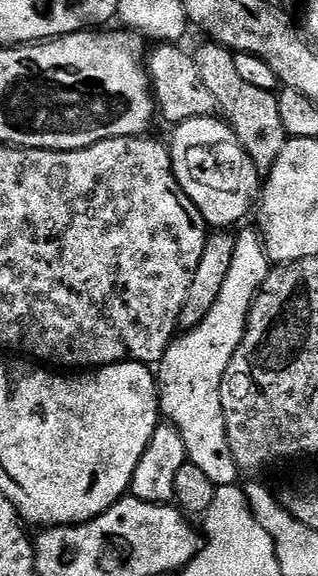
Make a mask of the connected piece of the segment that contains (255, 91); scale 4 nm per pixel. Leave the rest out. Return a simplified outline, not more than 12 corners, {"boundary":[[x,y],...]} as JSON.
{"boundary":[[213,40],[193,51],[211,103],[269,171],[288,141],[277,93]]}

